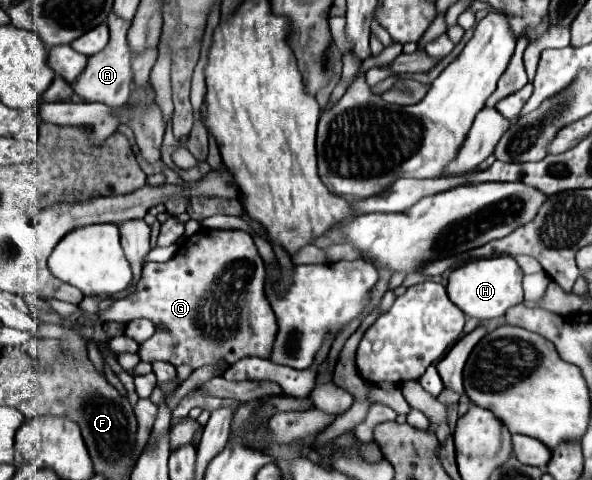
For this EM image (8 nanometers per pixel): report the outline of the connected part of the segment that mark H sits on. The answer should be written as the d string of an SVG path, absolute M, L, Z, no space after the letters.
M511 256L481 258L481 260L471 260L449 274L447 294L451 302L459 306L467 316L473 316L477 320L491 320L503 316L511 306L523 302L521 280L523 272Z

